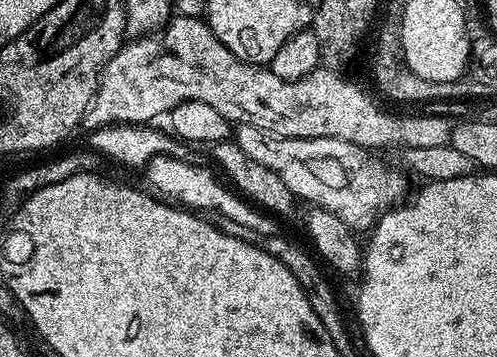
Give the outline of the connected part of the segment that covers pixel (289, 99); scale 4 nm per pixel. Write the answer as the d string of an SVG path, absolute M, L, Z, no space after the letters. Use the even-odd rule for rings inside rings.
M175 16L161 30L154 34L140 34L124 41L119 51L103 65L99 76L99 89L95 91L89 108L83 114L81 123L84 131L90 132L102 126L116 124L151 124L162 116L170 115L171 109L182 102L204 102L209 108L217 108L232 124L256 126L270 134L286 138L336 138L349 140L368 150L378 151L378 146L399 146L398 148L437 148L451 140L452 119L429 116L412 112L402 118L382 110L359 86L354 86L342 73L326 68L314 70L301 80L283 80L267 66L254 66L229 52L221 40L211 31L203 18Z

